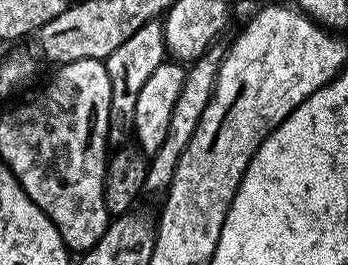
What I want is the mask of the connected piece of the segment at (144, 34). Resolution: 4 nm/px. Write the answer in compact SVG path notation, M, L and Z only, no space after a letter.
M154 20L143 24L143 28L139 28L139 32L133 33L128 40L123 40L123 44L119 44L119 48L115 48L115 52L111 52L111 56L104 59L107 76L111 76L110 147L126 145L127 135L133 129L135 103L139 100L139 92L142 90L143 84L147 84L151 72L155 72L155 68L159 68L159 64L166 61L166 58L163 25L160 21Z

